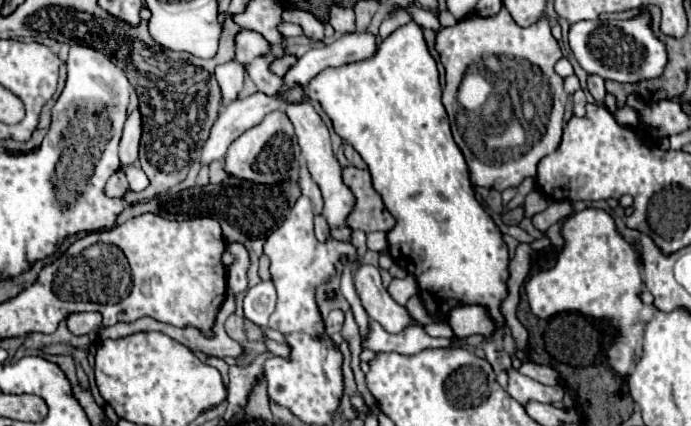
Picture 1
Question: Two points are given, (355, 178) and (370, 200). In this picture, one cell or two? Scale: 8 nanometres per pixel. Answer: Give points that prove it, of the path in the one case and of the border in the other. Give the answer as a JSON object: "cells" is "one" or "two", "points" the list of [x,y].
{"cells":"one","points":[[366,189]]}

